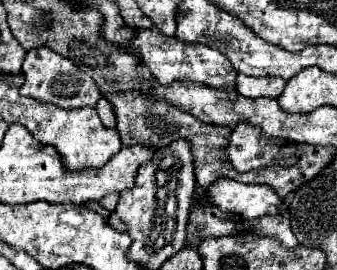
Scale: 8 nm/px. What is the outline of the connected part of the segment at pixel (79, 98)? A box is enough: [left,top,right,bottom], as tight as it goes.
[20,48,102,108]

